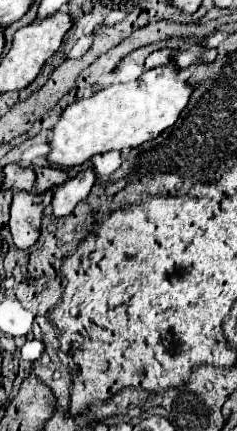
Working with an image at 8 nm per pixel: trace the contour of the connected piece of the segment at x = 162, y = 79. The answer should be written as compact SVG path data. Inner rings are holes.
M171 62L167 66L143 72L133 82L109 86L93 94L91 98L69 104L63 110L59 122L53 126L47 164L65 170L87 162L95 154L137 148L143 142L157 138L163 130L177 122L193 92L193 88L187 82L177 80L177 74L179 70L175 62Z

